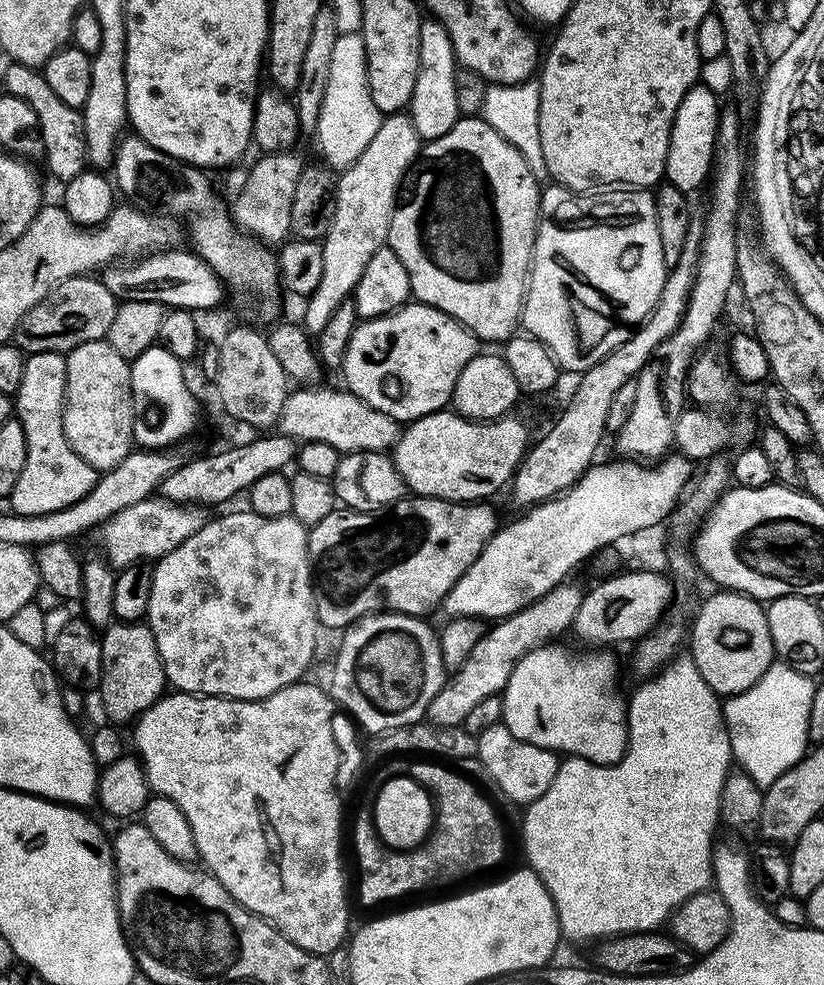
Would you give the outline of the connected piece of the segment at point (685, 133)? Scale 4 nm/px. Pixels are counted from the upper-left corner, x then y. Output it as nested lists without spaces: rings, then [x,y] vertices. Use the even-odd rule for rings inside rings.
[[[704,82],[693,84],[682,102],[678,102],[678,110],[674,114],[670,130],[670,146],[666,154],[664,174],[667,183],[686,194],[692,194],[695,188],[700,188],[703,184],[705,187],[709,179],[716,155],[716,127],[720,125],[721,111],[722,104],[716,101],[715,94]]]

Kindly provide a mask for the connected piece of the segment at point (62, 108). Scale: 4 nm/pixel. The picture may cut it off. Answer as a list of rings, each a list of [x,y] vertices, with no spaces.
[[[8,62],[5,65],[3,91],[14,98],[22,98],[22,102],[26,102],[30,110],[34,110],[38,118],[42,160],[48,163],[49,174],[57,176],[60,182],[73,180],[86,168],[84,122],[81,113],[58,99],[58,94],[50,90],[43,71],[15,62]]]

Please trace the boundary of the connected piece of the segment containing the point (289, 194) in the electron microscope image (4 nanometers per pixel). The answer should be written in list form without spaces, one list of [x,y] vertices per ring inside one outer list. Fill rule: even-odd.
[[[296,150],[270,152],[259,158],[261,160],[253,162],[236,201],[230,204],[230,215],[241,233],[249,232],[244,234],[256,236],[252,238],[272,246],[289,239],[292,231],[290,202],[294,200],[294,190],[298,187],[298,178],[304,173],[306,164],[300,161]]]

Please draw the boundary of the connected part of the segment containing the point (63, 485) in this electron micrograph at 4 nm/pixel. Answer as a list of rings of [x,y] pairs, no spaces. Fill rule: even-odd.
[[[33,352],[25,359],[22,386],[14,397],[14,416],[26,430],[26,466],[10,497],[11,511],[19,516],[50,514],[73,506],[90,494],[98,479],[96,468],[82,462],[66,442],[62,426],[65,390],[66,359],[61,353]]]

